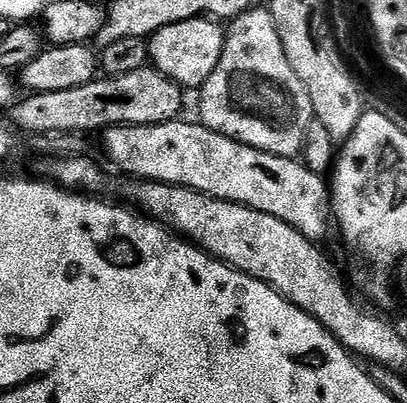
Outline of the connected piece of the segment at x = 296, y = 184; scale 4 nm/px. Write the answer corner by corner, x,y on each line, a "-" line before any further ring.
173,121
170,123
155,123
154,125
138,125
137,127
109,127
107,131
103,132
102,139
104,139
104,151
108,154
108,159
117,167
120,171
125,171
126,174
132,175
133,180
147,181
150,183
169,183
170,185
178,185
179,187
185,187
186,189
192,189
203,195
209,195
215,199
221,199
222,201
230,201
231,203
240,203
243,207
249,207
254,209
258,213
270,213
270,217
278,217
278,221
286,221
286,225
290,225
294,229
298,229
298,233
302,233
308,239
313,241
321,241
328,235
328,230
333,230
334,216
332,213
332,197
330,194
330,183
327,178
318,173
310,173
310,169
304,167
303,162
299,158
293,157
287,159
281,155
275,155
274,153
266,153
265,151
259,151
254,149
250,145
245,143
239,143
234,141
230,137
220,135
216,131
211,131
208,127
204,126
199,121
193,121
193,123
184,123
185,121

